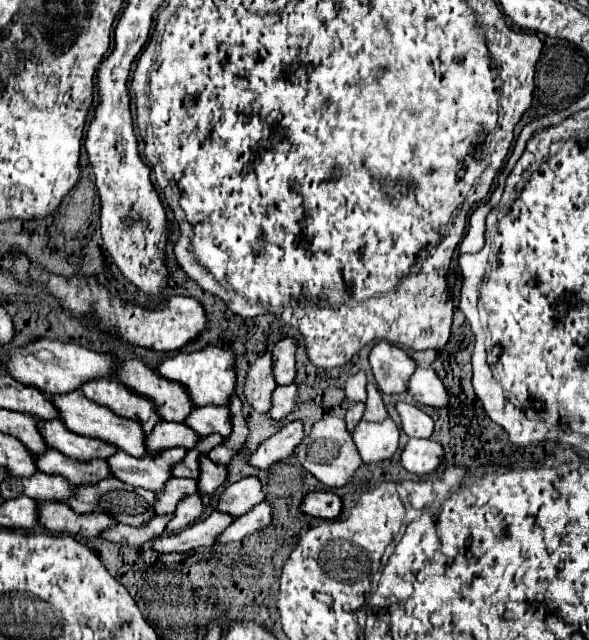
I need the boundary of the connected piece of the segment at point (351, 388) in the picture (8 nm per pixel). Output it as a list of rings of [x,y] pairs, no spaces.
[[[359,371],[345,383],[345,395],[351,401],[365,401],[365,387],[367,387],[367,375],[365,371]]]

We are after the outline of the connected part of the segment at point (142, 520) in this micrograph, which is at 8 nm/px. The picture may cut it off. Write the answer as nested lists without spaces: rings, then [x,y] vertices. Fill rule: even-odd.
[[[111,477],[97,485],[77,487],[77,499],[73,499],[73,503],[67,503],[67,505],[73,507],[73,511],[77,513],[107,513],[107,515],[117,517],[119,523],[125,523],[131,527],[145,527],[155,517],[155,501],[157,501],[157,495],[153,491],[127,485]]]

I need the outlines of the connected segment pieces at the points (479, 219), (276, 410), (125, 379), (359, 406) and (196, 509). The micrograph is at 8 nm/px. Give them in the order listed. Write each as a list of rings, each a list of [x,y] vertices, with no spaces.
[[[493,193],[493,197],[489,199],[487,207],[483,207],[483,203],[481,203],[481,205],[473,211],[473,215],[471,215],[471,219],[469,219],[467,235],[465,235],[465,239],[461,241],[461,245],[459,245],[461,253],[477,253],[477,251],[483,247],[483,243],[485,243],[485,219],[487,219],[487,215],[491,213],[491,209],[495,207],[495,203],[497,203],[497,199],[495,199],[495,193]]]
[[[295,383],[291,385],[283,385],[283,387],[277,387],[273,391],[273,407],[269,411],[269,415],[273,419],[283,419],[287,417],[295,405],[297,405],[297,395],[299,395],[299,387]]]
[[[119,359],[119,363],[121,373],[117,373],[117,381],[129,385],[133,391],[141,395],[149,395],[149,399],[157,403],[163,421],[185,423],[185,419],[195,409],[193,401],[189,399],[187,387],[157,375],[139,359]]]
[[[353,403],[345,415],[345,423],[347,423],[347,431],[353,433],[357,423],[363,419],[363,413],[365,413],[365,403]]]
[[[189,495],[189,499],[183,499],[175,509],[175,519],[169,521],[169,531],[183,531],[191,523],[195,523],[203,515],[203,501],[201,495]]]

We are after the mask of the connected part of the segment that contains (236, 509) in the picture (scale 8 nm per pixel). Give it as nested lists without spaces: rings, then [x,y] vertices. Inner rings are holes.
[[[243,477],[241,481],[229,485],[223,491],[217,509],[239,517],[239,515],[247,513],[251,507],[259,505],[261,501],[265,501],[265,485],[261,483],[261,479],[259,477]]]

